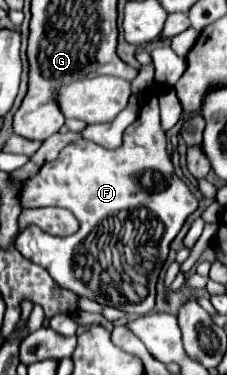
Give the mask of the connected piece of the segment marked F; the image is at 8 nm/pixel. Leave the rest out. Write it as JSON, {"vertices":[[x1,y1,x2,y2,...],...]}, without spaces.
{"vertices":[[156,94,150,96,150,98,146,98,142,102,138,118,124,130,124,144,122,144,122,148,118,148,118,150,106,150,106,148,102,148,102,146,98,146,94,142,78,140,78,142,68,144,54,162,44,164,34,178,28,178,26,186,22,186,22,208,40,208,40,206,60,206,60,208,70,210,74,214,74,218,80,222,80,228,78,228,78,232,74,232,70,236,52,236,52,234,46,234,44,230,40,230,36,226,28,226,16,238,16,248,20,250,20,254,24,258,28,258,30,262,36,262,40,266,44,266,58,286,62,286,66,290,72,290,78,296,90,298,90,300,94,300,94,302,98,302,102,306,114,306,114,308,118,308,118,310,122,310,126,314,138,314,138,316,142,316,142,314,152,312,154,298,156,298,156,282,158,282,158,274,160,274,160,270,162,270,162,266,166,262,166,256,168,256,168,244,176,238,176,234,180,232,184,220,198,208,198,200,188,190,188,186,174,174,174,166,170,162,170,156,166,154,166,132,160,126,160,108,158,108]]}

